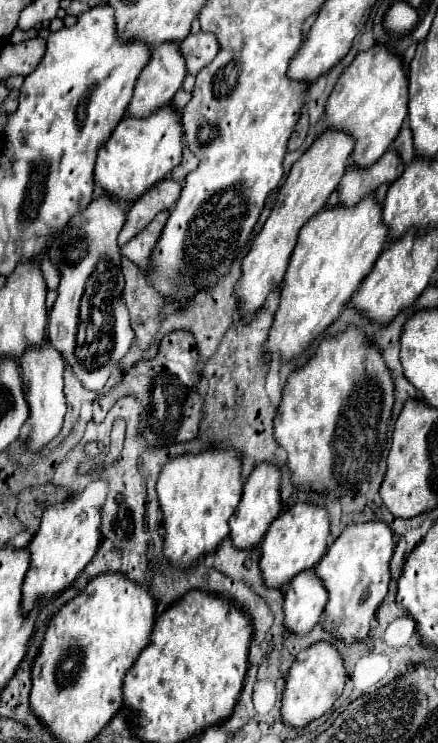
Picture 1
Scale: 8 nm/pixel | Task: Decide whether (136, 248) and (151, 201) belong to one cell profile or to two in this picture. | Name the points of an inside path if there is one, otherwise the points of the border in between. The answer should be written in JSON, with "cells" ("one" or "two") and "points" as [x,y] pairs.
{"cells":"two","points":[[120,248],[127,241],[135,238],[138,232],[144,230],[160,212],[170,210]]}

